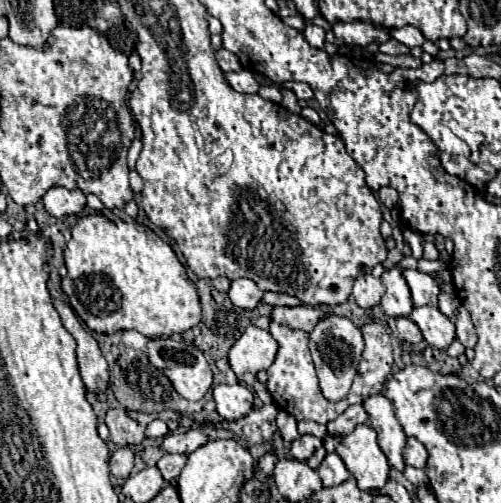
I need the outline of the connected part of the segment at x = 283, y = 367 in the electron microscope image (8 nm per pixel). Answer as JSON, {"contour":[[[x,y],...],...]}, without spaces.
{"contour":[[[276,321],[270,323],[270,335],[276,339],[278,353],[274,363],[268,367],[268,379],[266,379],[266,389],[272,395],[272,401],[286,413],[290,413],[296,421],[316,421],[316,423],[328,423],[336,419],[336,415],[344,413],[344,409],[352,403],[348,397],[342,399],[340,403],[332,403],[324,399],[320,387],[318,387],[318,377],[314,367],[310,365],[310,351],[308,351],[308,333],[306,331],[296,331],[286,325],[280,325]]]}

